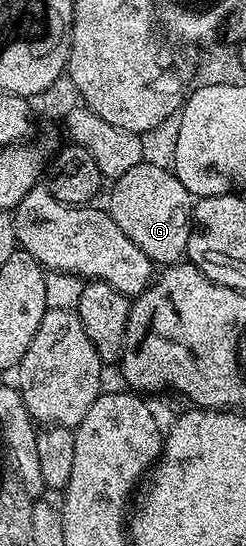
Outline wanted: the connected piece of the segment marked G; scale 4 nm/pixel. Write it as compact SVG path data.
M143 161L117 177L111 186L106 209L118 227L153 264L160 267L177 264L187 254L194 198L177 179L175 172L167 166L164 168Z

